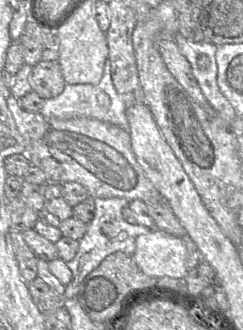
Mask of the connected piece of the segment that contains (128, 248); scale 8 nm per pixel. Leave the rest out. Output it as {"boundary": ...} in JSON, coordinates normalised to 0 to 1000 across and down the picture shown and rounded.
{"boundary":[[[387,600],[391,645],[350,712],[321,727],[325,752],[309,779],[272,794],[296,824],[296,848],[267,867],[259,900],[267,909],[317,903],[329,864],[354,836],[399,812],[412,797],[453,770],[481,761],[523,773],[547,773],[560,755],[560,721],[621,703],[621,694],[580,682],[527,676],[502,652],[506,630],[527,624],[531,609],[510,600]]]}

